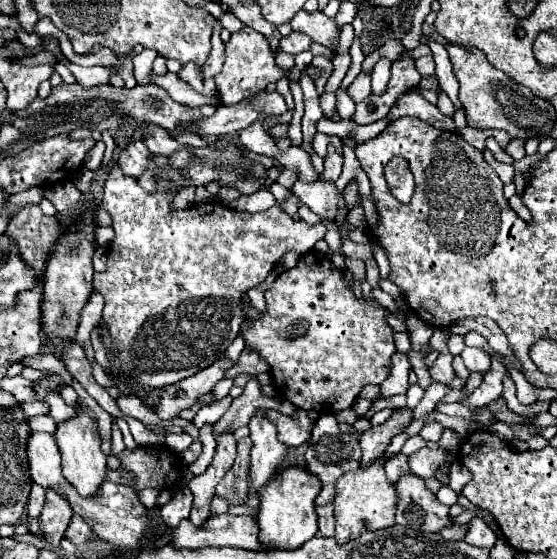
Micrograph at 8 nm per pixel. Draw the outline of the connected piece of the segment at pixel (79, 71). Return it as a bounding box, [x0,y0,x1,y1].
[69,64,111,86]

